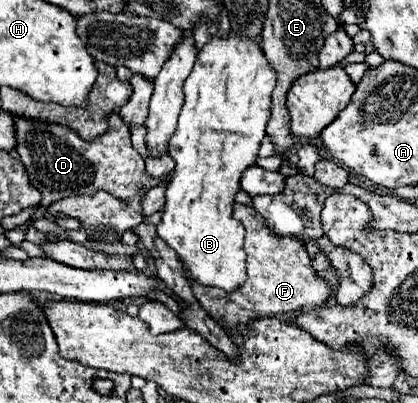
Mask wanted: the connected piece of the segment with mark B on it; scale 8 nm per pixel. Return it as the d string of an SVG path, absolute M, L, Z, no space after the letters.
M234 33L226 39L210 39L210 43L198 51L194 69L184 83L186 101L168 149L176 167L166 189L166 205L162 219L156 225L156 235L176 251L188 275L204 287L220 287L234 293L246 281L246 251L242 247L244 227L234 219L234 197L242 189L242 173L258 159L258 149L270 121L274 87L276 75L270 71L270 65L260 51L260 43L250 43L250 39L242 39L242 35Z

